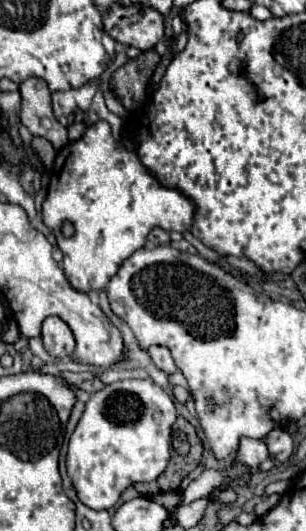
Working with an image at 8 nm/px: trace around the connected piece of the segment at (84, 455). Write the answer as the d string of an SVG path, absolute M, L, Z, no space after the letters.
M146 378L146 380L120 380L120 382L108 384L108 386L104 386L102 390L94 392L94 394L90 396L90 400L86 402L86 408L84 408L84 412L82 412L82 418L80 418L80 422L78 422L78 426L76 426L76 430L74 430L74 434L70 436L68 454L66 454L68 476L70 476L72 484L74 484L74 490L76 490L78 498L80 498L80 502L82 502L84 506L92 508L92 510L110 510L110 508L120 500L122 492L128 490L132 484L156 480L156 478L166 470L168 460L170 460L170 458L168 458L168 436L172 434L172 424L174 424L174 420L176 420L176 408L174 408L172 398L170 398L158 384L154 384L154 380L150 380L150 378Z

